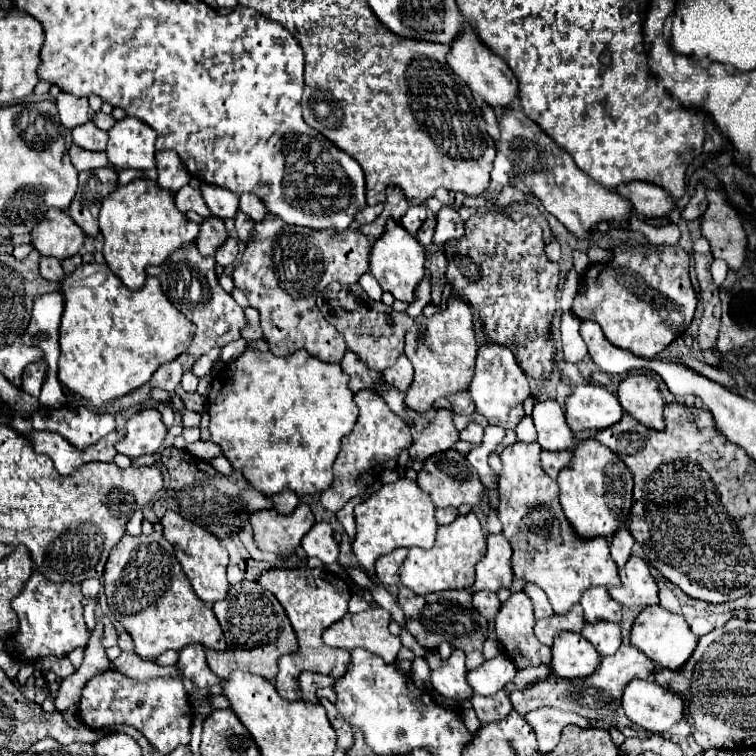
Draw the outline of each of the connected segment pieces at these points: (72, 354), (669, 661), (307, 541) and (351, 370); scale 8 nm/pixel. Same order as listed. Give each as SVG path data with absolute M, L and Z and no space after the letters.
M92 262L92 264L82 264L80 268L76 268L70 276L66 276L66 278L62 280L62 294L64 294L66 304L64 304L62 326L60 326L60 348L62 348L62 354L60 354L60 364L58 364L58 378L60 378L60 382L62 382L70 392L80 394L82 398L86 398L86 400L88 400L90 404L94 404L96 408L100 408L100 406L102 406L104 402L108 402L108 400L126 396L126 394L130 394L132 390L140 388L142 384L146 384L146 382L152 378L152 374L158 370L160 364L178 358L178 356L186 350L186 346L190 346L190 342L192 342L194 324L192 324L182 312L178 312L178 310L174 308L174 304L166 298L166 294L162 294L162 288L160 288L160 282L158 282L156 276L148 276L148 278L146 278L146 284L144 284L140 290L132 292L132 290L128 290L128 288L122 284L122 280L120 280L106 264L100 266L100 264L94 264L94 262Z
M660 604L654 606L646 606L642 610L642 614L636 618L634 626L632 626L632 634L630 640L634 646L638 646L650 660L654 660L656 664L660 664L662 668L668 670L680 670L686 660L690 658L690 654L694 652L696 644L698 644L698 636L692 634L690 626L686 624L686 620L680 614L672 614L666 608L662 608Z
M316 522L302 538L302 550L308 558L316 556L324 564L334 564L338 558L338 544L332 536L332 526L328 522Z
M346 352L346 358L340 362L342 370L350 376L350 390L356 394L358 390L374 390L376 394L382 394L382 390L376 388L378 382L382 382L382 374L368 370L354 352Z

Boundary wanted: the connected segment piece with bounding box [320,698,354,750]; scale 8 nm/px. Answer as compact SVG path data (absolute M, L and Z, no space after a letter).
M322 698L320 704L326 708L328 720L330 720L332 728L334 728L336 734L338 734L338 748L342 748L342 750L352 748L352 744L354 744L354 730L352 730L352 726L350 726L350 724L348 724L340 714L338 714L336 706L334 706L330 700Z

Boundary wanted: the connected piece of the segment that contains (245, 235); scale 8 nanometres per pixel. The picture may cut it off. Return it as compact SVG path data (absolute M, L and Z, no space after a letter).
M238 212L236 214L236 232L238 232L238 240L240 242L250 242L252 238L252 232L254 232L254 220L250 216L246 216L244 212Z

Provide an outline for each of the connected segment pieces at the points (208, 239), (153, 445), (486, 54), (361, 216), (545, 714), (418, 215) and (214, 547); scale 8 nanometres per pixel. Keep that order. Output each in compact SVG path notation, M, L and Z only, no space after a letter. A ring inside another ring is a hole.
M206 218L200 226L200 234L196 238L196 246L202 256L214 256L214 250L226 242L228 232L224 228L224 222L220 218Z
M150 408L136 412L126 422L126 436L116 444L116 450L130 458L138 458L142 454L156 454L166 432L168 430L158 410Z
M466 24L464 28L466 32L452 44L452 50L448 54L448 64L450 68L466 82L466 86L478 94L490 108L502 112L508 110L510 104L518 98L518 80L514 78L512 70L506 66L506 62L498 56L494 56L490 50L486 50L486 46L478 40L478 36L474 34L472 26Z
M376 204L376 206L366 206L362 212L358 212L358 214L356 214L356 218L354 218L356 226L362 226L362 224L370 224L370 222L374 222L374 218L376 218L376 216L380 216L382 208L384 208L382 204Z
M534 710L524 716L530 726L536 732L538 738L538 750L542 754L556 748L560 740L560 732L568 724L576 724L580 728L590 728L590 722L574 712L562 712L562 710Z
M410 206L408 212L400 218L400 224L412 234L416 236L418 228L422 226L422 222L426 220L426 206Z
M168 510L160 524L164 526L164 538L174 544L174 550L176 550L176 558L178 562L182 564L196 596L202 600L202 602L208 602L208 604L214 604L222 598L226 598L228 594L228 580L226 580L226 566L228 566L228 552L226 548L220 544L218 538L214 538L214 534L210 534L208 530L204 530L202 526L196 526L192 524L190 520L182 518L180 514Z

